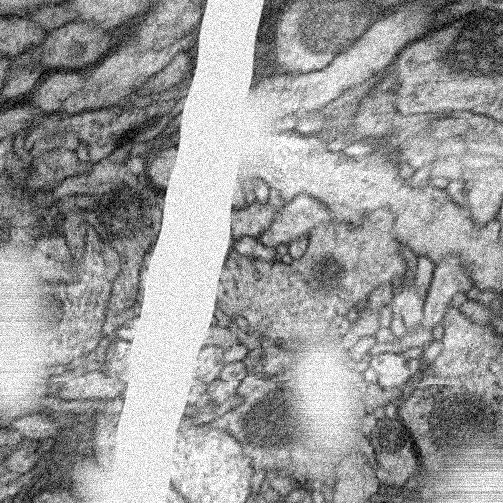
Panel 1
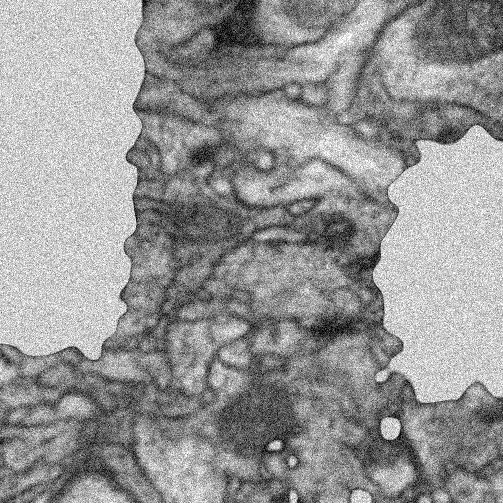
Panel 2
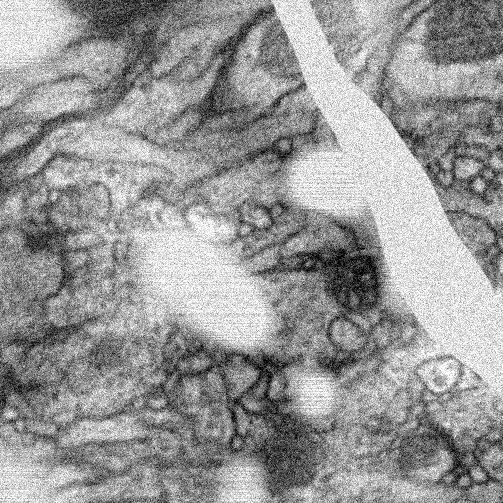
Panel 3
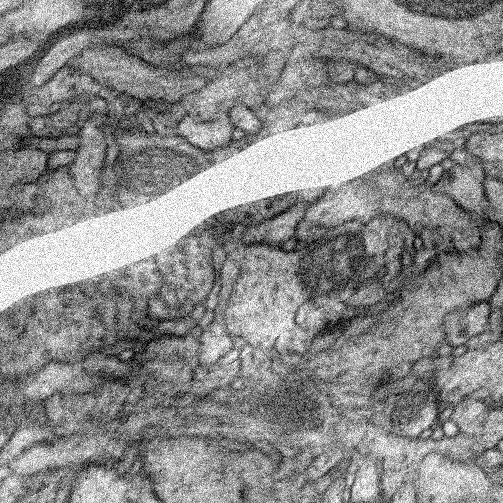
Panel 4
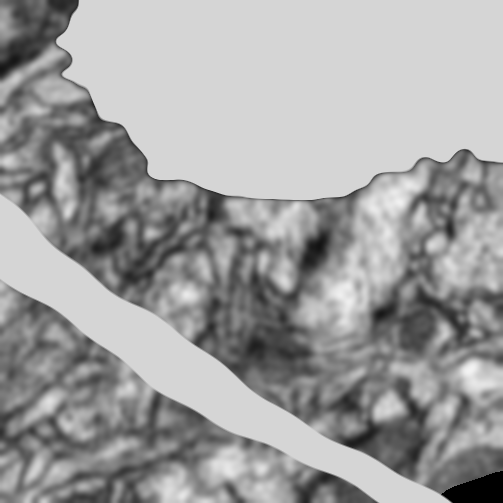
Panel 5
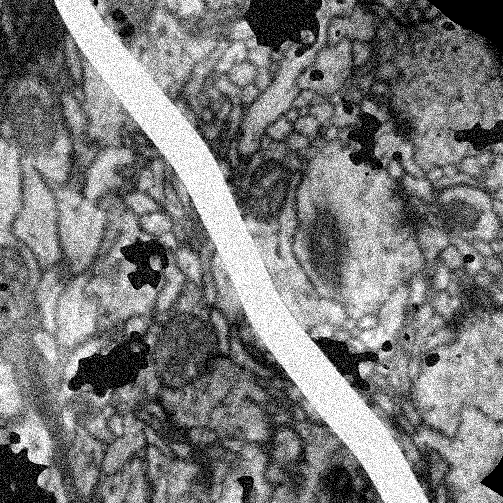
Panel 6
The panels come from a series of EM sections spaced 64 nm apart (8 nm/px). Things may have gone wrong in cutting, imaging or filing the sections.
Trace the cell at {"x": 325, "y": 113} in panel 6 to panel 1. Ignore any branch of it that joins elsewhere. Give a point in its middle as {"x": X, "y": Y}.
{"x": 407, "y": 304}

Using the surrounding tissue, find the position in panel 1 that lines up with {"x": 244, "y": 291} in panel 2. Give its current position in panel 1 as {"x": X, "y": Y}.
{"x": 241, "y": 316}

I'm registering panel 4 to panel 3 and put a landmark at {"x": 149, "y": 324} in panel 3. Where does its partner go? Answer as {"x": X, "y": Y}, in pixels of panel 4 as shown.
{"x": 133, "y": 275}

